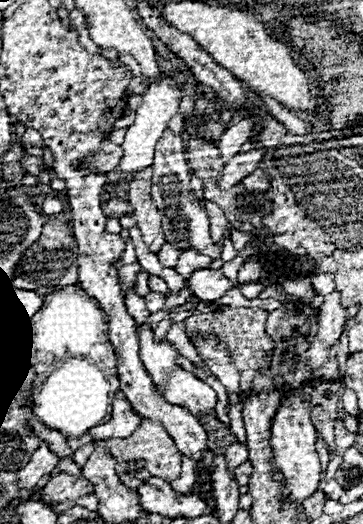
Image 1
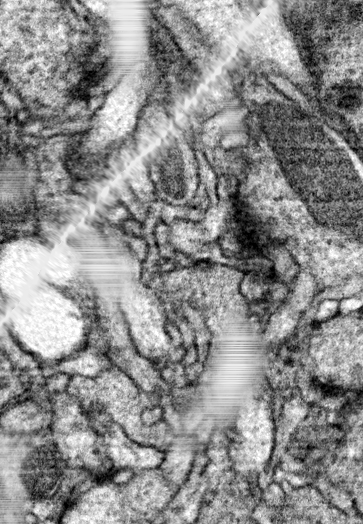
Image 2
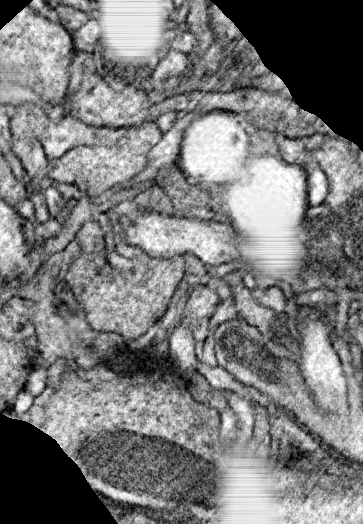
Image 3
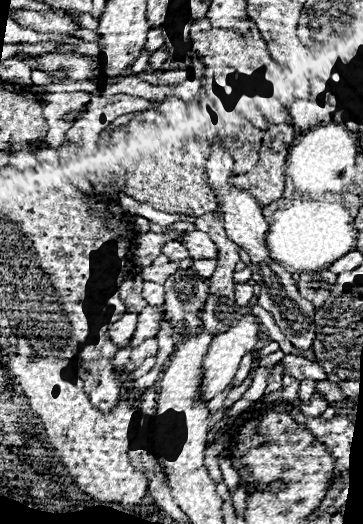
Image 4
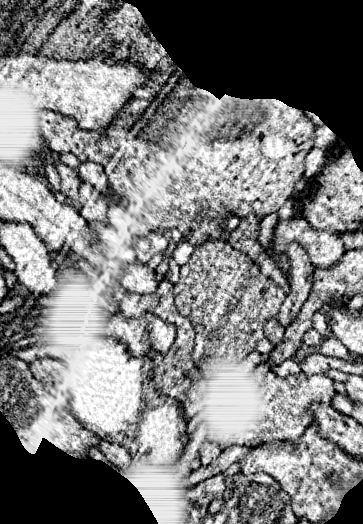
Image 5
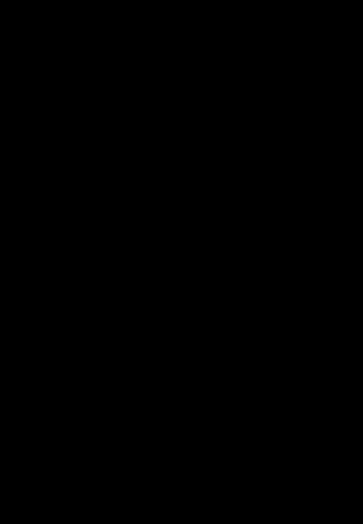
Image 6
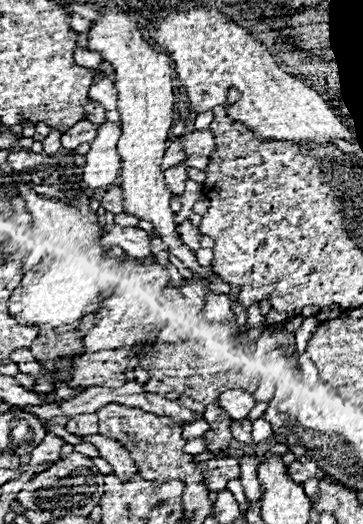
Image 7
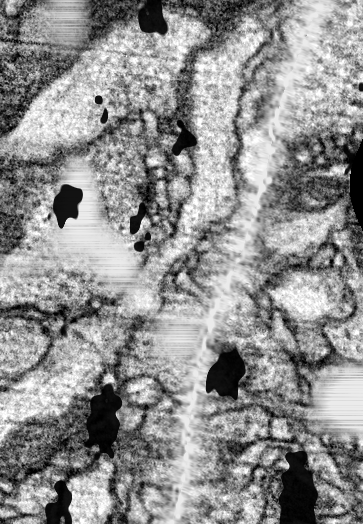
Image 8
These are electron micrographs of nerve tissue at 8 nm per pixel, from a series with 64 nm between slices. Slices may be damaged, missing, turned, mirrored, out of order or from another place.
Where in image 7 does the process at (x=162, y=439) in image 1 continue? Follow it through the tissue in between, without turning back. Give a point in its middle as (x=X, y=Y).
(x=157, y=446)

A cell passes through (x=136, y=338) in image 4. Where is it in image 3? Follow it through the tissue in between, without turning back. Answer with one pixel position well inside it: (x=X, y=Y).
(x=245, y=414)

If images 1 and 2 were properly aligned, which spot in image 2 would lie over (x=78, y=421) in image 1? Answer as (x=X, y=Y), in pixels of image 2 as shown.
(x=53, y=350)

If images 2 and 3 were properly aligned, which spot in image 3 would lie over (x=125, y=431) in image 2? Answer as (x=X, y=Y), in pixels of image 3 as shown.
(x=88, y=148)

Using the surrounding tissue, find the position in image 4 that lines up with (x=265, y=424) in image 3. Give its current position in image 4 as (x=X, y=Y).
(x=143, y=356)

